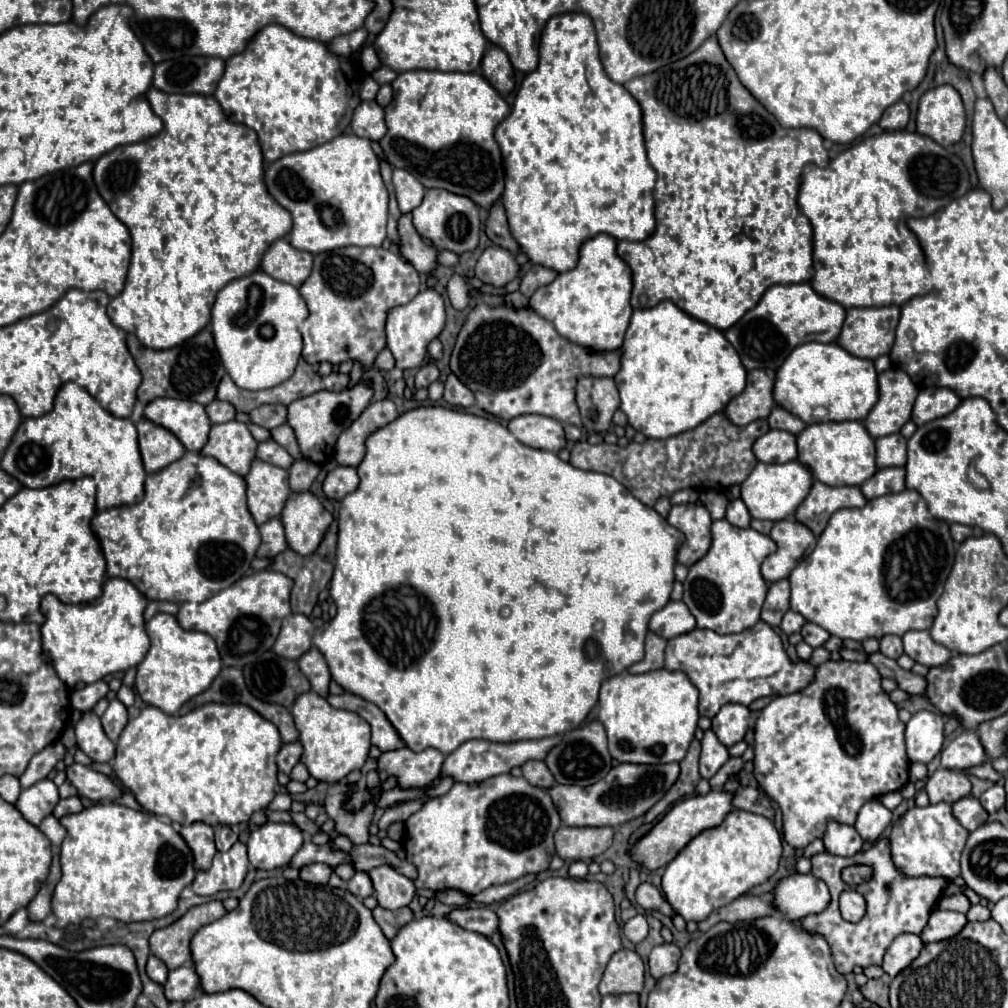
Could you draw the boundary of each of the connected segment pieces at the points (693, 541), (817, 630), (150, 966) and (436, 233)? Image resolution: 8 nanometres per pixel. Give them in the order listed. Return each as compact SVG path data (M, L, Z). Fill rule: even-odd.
M680 504L672 506L668 522L686 536L686 542L678 550L678 562L684 566L696 564L712 544L710 512L702 504Z
M806 622L804 628L802 628L802 638L804 638L804 642L808 642L812 648L818 648L818 646L824 646L824 644L826 644L826 640L830 638L830 634L828 634L824 628L820 628L820 626L812 624L812 622Z
M150 956L150 958L148 958L146 972L148 972L148 976L150 976L154 982L158 982L158 984L164 984L166 978L168 978L168 968L166 968L166 964L164 964L160 958L156 958L156 956Z
M426 190L422 204L412 212L414 228L420 236L428 238L438 250L450 250L454 254L470 252L480 240L480 214L474 202L460 198L458 194L448 194L448 190Z

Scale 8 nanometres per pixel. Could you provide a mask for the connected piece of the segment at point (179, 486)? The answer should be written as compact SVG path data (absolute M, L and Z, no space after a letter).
M186 452L166 468L148 474L144 500L96 514L92 530L100 540L108 576L130 580L148 600L204 602L240 580L260 546L258 526L246 506L246 480L200 452Z

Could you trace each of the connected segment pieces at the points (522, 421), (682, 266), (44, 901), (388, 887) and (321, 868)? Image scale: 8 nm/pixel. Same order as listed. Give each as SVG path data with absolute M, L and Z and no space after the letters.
M524 414L508 422L508 430L526 446L560 452L566 446L562 424L548 416Z
M710 36L696 52L682 58L680 62L672 62L668 66L662 66L660 70L652 74L638 76L624 84L626 90L640 102L644 112L644 140L648 150L648 160L652 168L658 172L658 182L654 190L656 198L656 232L644 240L644 242L618 242L618 254L628 262L632 276L634 276L634 290L632 290L632 306L634 308L652 308L660 300L672 300L678 308L682 308L686 314L718 328L728 330L732 324L736 324L748 310L752 310L762 294L774 286L774 284L796 284L796 282L810 282L814 274L812 266L812 226L810 220L798 210L798 188L800 188L800 176L804 172L806 164L816 164L818 168L826 168L830 158L828 150L822 144L822 136L814 130L792 130L792 144L782 144L782 136L786 134L776 118L748 92L748 88L742 86L738 80L734 68L726 60L716 36Z
M54 848L54 858L52 858L52 868L50 868L48 880L42 884L36 898L28 904L28 914L30 914L32 922L44 920L52 912L50 900L52 900L52 894L54 894L54 888L56 888L60 876L62 876L62 872L60 872L60 856L58 856L58 848Z
M390 866L372 868L368 874L370 874L374 890L376 890L376 900L382 908L398 910L412 902L412 898L416 894L416 886L410 878L398 874Z
M308 864L300 868L300 878L304 878L306 882L316 882L316 884L328 884L332 868L324 866L324 864Z

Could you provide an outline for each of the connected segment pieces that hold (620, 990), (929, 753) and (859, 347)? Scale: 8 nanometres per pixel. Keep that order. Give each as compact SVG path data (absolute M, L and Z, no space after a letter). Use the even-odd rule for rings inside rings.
M634 950L616 952L604 972L600 982L600 994L640 994L644 986L644 964L642 958Z
M920 710L906 724L906 752L910 762L928 764L944 744L944 720L938 712Z
M900 306L848 308L838 344L858 358L876 360L890 352L900 320Z

